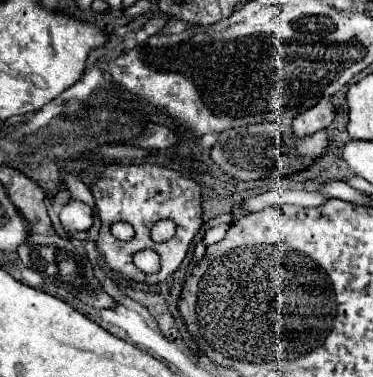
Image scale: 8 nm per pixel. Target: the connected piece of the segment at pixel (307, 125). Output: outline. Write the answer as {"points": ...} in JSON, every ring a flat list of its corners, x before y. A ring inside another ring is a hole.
{"points":[[330,100,318,102,310,110,300,114,298,118,294,118,292,134,302,138,302,136,310,136,318,130,324,130,332,122,332,112,334,112,334,104]]}

